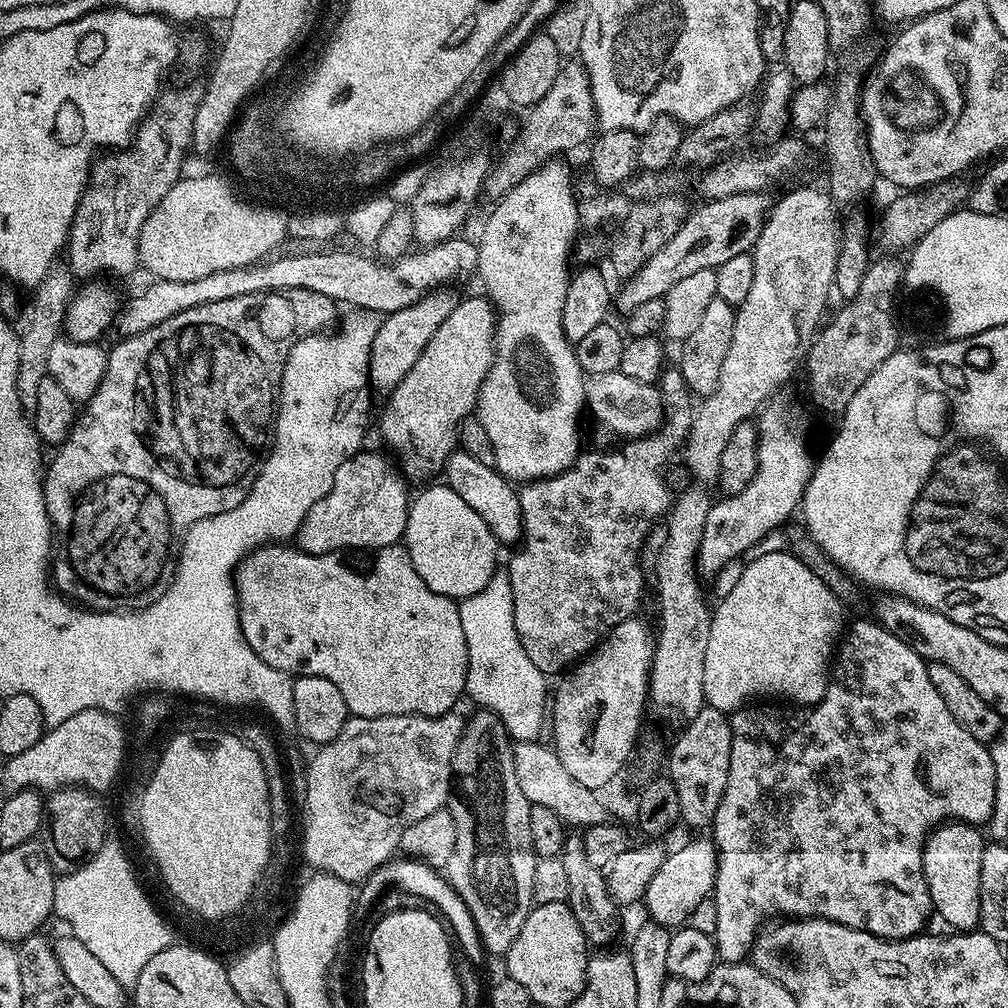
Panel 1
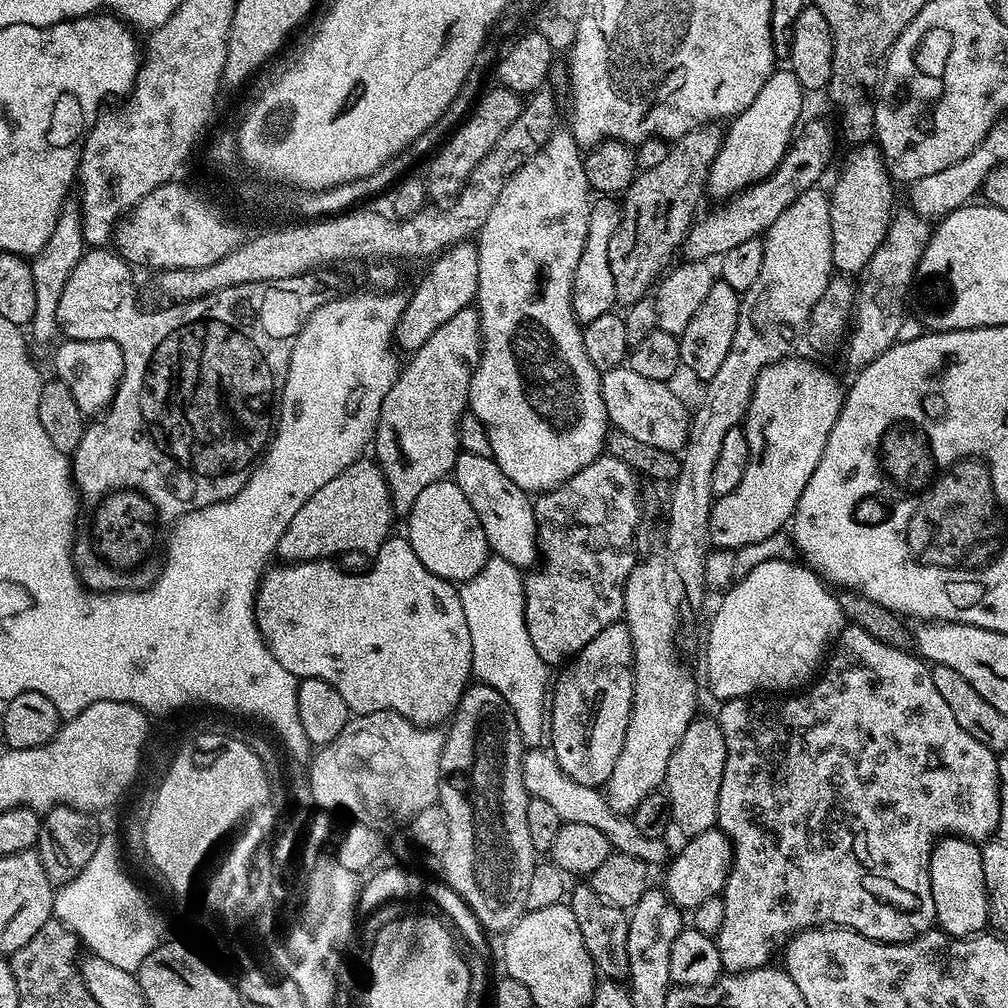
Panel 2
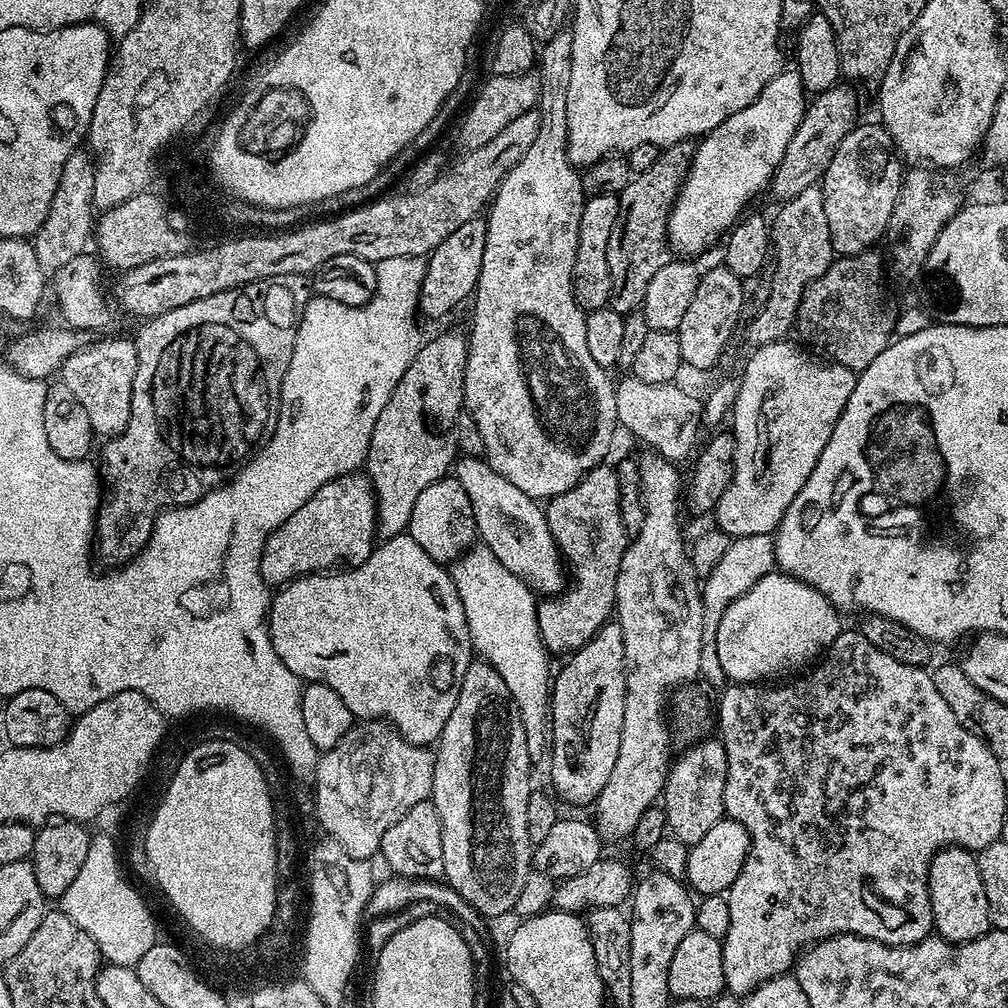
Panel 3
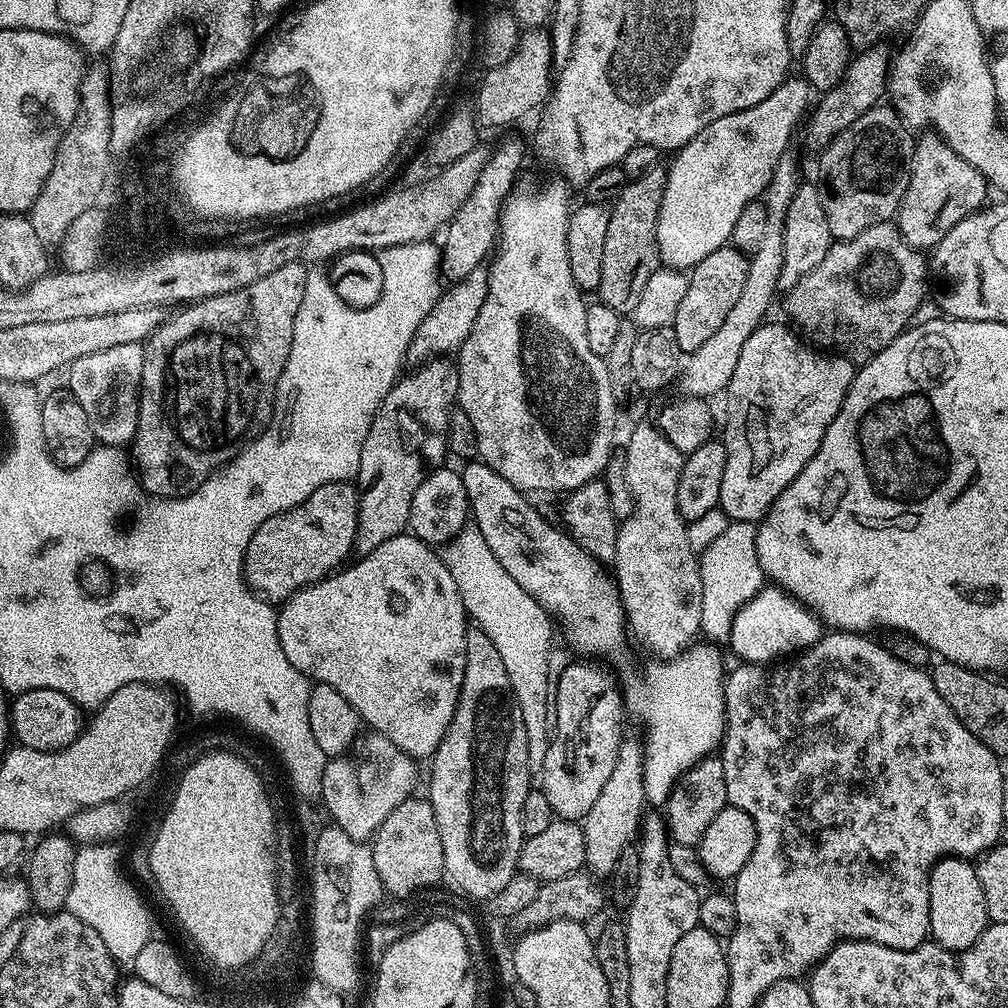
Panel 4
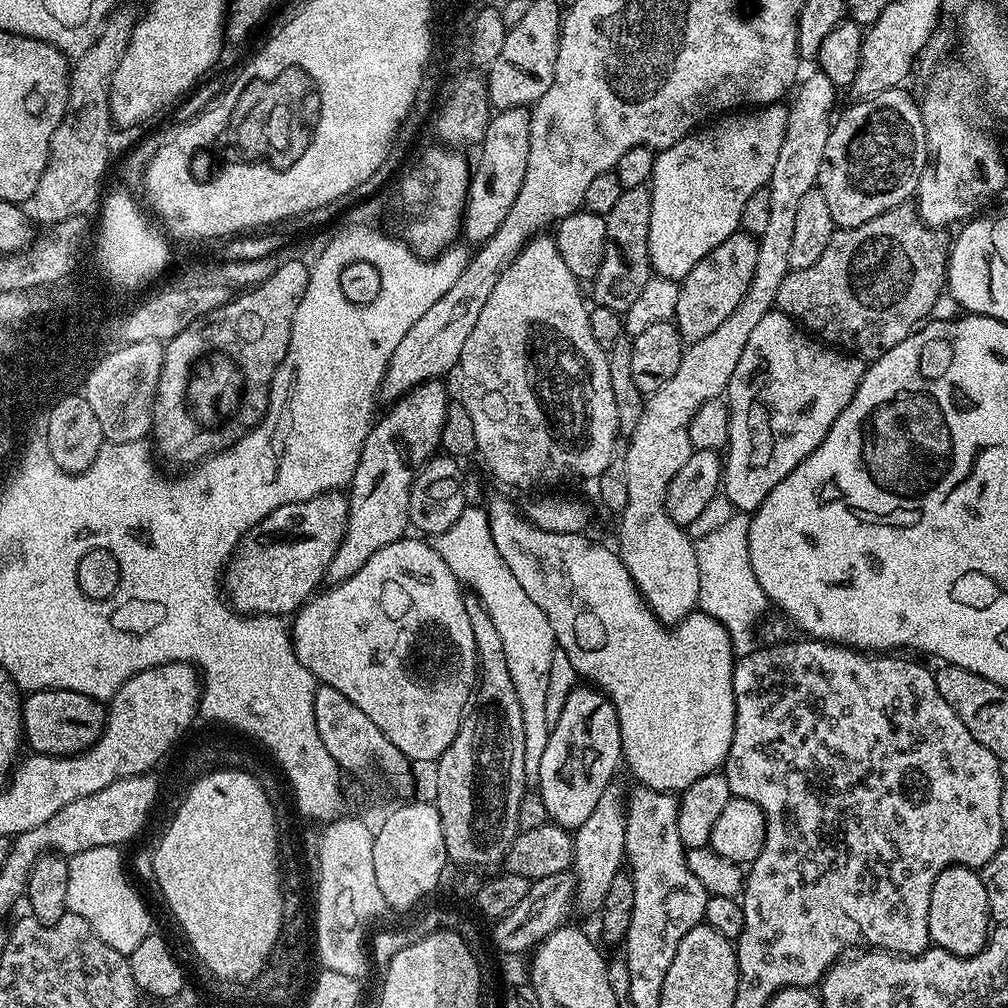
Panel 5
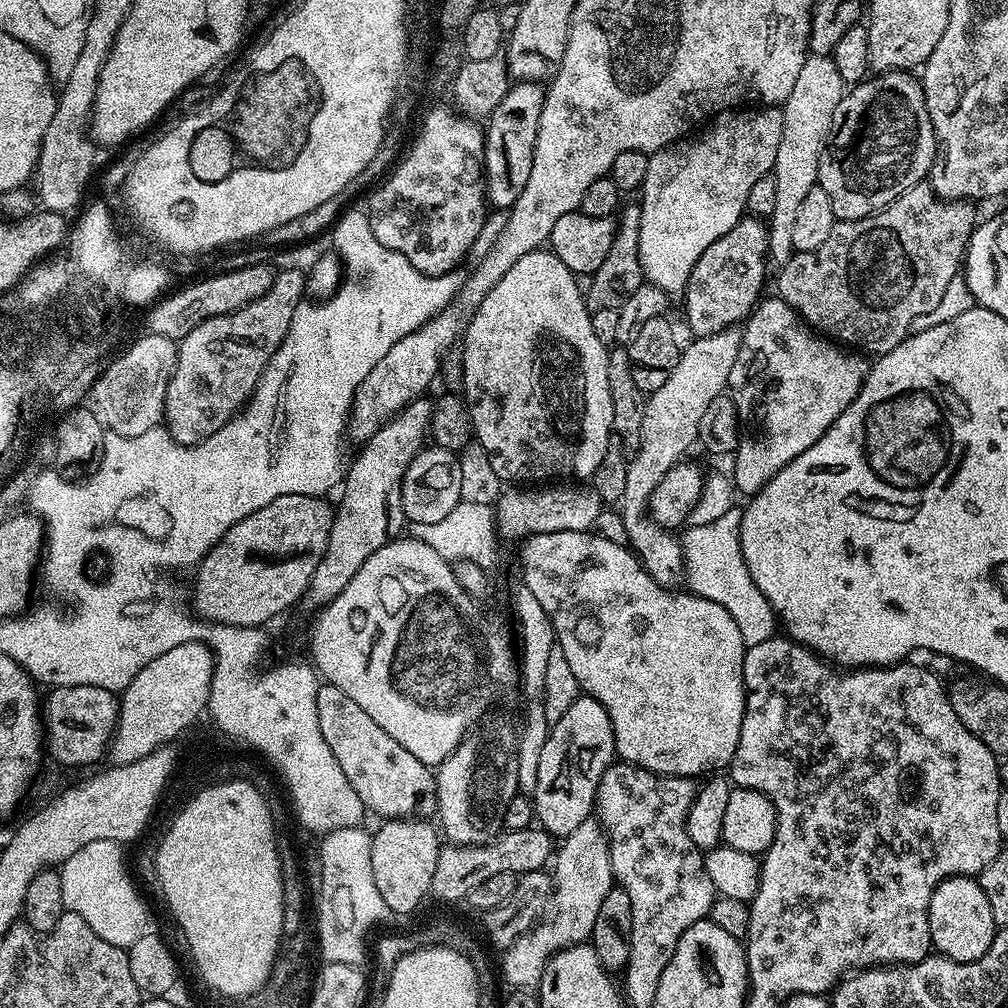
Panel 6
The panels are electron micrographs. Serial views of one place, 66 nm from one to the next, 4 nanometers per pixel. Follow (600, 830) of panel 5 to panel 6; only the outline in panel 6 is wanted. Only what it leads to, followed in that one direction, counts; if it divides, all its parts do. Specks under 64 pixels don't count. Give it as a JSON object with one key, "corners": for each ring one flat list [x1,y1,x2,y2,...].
{"corners":[[588,819,574,830,574,834,563,837,564,844,555,849,554,865,554,891,550,901,550,911,531,928,526,934,522,934,508,948,503,949,504,968,508,971,508,980,511,987,516,990,532,990,539,985,544,967,548,965,548,960,555,952,560,952,572,944,585,943,591,937,594,930,594,922,598,919,598,910,602,906,602,901,606,899,606,894,614,887,614,877,612,875,612,863,610,862,610,850,608,849,608,838,603,828,595,819]]}

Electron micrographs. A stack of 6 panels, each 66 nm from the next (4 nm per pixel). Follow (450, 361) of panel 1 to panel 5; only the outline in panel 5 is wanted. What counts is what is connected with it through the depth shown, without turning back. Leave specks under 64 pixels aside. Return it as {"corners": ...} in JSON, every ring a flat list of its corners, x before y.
{"corners":[[443,379,427,380,414,386,368,431,347,493,348,525,338,550,334,550,334,558,330,558,326,577,329,585,346,582,346,578,358,574,382,546,405,539,407,532,404,531,410,528,408,507,412,479,440,448,442,422,450,403,444,383]]}

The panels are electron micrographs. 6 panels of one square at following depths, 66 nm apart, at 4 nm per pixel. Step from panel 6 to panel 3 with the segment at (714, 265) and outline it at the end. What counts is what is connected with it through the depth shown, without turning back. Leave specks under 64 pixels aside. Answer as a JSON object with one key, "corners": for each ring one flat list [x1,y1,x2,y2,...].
{"corners":[[723,266,712,268,701,275,698,290,686,309,682,322,675,330,678,346,682,346,682,358,687,367,712,368,719,362,720,355,723,354,724,347,731,342,736,323,744,312,744,288,745,281]]}

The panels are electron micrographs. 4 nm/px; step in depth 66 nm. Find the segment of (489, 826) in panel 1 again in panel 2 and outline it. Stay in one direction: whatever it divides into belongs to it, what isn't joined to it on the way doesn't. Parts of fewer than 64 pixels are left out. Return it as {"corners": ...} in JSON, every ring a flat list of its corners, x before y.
{"corners":[[479,682,469,683,464,689,462,698,456,704,456,711,450,717,450,723,446,728,444,738,444,749,442,750,442,762,440,763,440,809,446,814,446,822,450,822,450,846,444,855,444,863,442,865,443,879,448,887,455,890,460,897,466,902,466,906,470,906,470,910,478,918,478,922,484,927,485,933,503,934,512,928,526,911,526,889,530,886,530,874,534,874,538,863,538,853,534,850,534,846,530,842,530,829,526,823,526,806,529,802,528,791,522,782,522,758,526,751,526,745,518,730,518,722,514,718,514,714,510,710,510,706,506,702,506,698,502,698,502,694,494,686,482,684]]}

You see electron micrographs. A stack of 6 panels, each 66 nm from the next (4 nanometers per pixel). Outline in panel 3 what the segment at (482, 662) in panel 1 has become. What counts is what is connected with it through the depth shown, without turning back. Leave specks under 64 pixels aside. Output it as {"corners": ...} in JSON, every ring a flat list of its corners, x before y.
{"corners":[[483,542,468,549,459,560,451,565,452,581,462,598,462,610,466,614,466,622,470,630,472,647,480,652,483,659,498,674,502,674,502,682,506,682,514,702,518,706,518,714,522,714,522,730,526,730,526,750,532,755,533,761,545,759,546,749,550,744,550,677,548,661,550,653,545,648,538,634,538,618,536,617,537,597,531,588,517,576,510,574,502,562,498,562,494,550,487,548]]}

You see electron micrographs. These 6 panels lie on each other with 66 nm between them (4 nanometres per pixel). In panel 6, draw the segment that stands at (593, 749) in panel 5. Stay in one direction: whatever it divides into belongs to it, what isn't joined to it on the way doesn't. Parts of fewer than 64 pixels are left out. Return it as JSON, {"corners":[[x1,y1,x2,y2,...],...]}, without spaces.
{"corners":[[580,694,556,724,551,725,546,738,546,746,542,746,542,758,538,758,538,786,534,793,534,816,539,827,553,838,563,838,574,834,582,822,593,815,596,804,596,791,602,774,613,763,616,756,614,730,610,722,610,714,602,706,602,702,593,696]]}

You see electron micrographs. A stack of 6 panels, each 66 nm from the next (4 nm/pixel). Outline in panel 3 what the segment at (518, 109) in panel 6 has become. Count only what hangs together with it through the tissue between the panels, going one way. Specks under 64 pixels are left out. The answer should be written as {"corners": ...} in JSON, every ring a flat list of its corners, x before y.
{"corners":[[484,218,462,222,462,226,458,226,458,230,447,236,427,257,424,280,420,284,419,311,423,315,425,312,428,316,444,316,475,293,478,274,482,270,482,254,486,250,487,229,488,222]]}

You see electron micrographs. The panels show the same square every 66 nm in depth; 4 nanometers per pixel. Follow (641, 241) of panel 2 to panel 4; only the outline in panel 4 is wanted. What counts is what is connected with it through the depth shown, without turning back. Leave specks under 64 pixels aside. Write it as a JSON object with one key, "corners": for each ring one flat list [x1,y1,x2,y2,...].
{"corners":[[657,166,654,170,646,170,642,178,629,180,628,185,618,194,618,198,612,201,610,211,610,227,606,229,606,247,602,250,602,282,598,289,599,303,610,306,610,310,621,314,630,314,634,306,638,306,638,297,642,295,642,289,650,274,661,267,658,254,658,242,656,241,656,223,658,222,658,210,662,206,662,194,666,190,667,171]]}

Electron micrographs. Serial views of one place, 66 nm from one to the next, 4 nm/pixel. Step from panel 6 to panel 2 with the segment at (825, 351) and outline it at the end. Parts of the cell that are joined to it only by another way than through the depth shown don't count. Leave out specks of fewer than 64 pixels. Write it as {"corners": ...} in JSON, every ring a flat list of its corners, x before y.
{"corners":[[789,354,783,360,776,360,773,364,766,366,760,371,758,378,754,382,752,397,748,403,748,409,744,412,742,421,746,446,748,447,748,461,742,474,742,482,738,482,738,486,734,486,734,490,730,490,730,494,719,497,713,503,709,512,708,538,713,549,739,550,750,546,754,542,762,542,762,538,770,538,770,534,781,531,791,521,798,506,798,498,802,498,802,490,806,490,806,482,810,482,810,478,822,458,822,450,826,450,826,442,830,438,830,430,834,430,834,422,838,422,838,414,844,409,845,395,845,385,840,385,840,380,834,373,827,372,824,368,819,368,812,360,799,360,796,354]]}

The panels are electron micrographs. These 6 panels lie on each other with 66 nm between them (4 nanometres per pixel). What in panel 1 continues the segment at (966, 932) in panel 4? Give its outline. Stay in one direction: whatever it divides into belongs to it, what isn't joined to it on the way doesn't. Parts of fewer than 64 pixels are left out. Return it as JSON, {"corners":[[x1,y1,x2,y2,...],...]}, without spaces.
{"corners":[[949,822,933,828,924,841,924,877,932,906,935,915,940,915,952,927,949,929,972,930,979,925,982,854,986,847,983,835,979,827]]}

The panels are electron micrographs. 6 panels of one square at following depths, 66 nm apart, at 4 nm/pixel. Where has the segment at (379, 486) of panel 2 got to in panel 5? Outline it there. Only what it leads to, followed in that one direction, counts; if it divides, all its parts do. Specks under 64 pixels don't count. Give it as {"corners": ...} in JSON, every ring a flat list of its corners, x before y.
{"corners":[[340,490,323,492,309,500,278,506,278,510,262,518,262,522,255,524,240,539,240,545,232,553,222,577,222,588,228,603,241,614,284,618,295,613,321,587,322,581,327,577,330,558,334,558,334,550,338,550,347,525,348,498]]}

